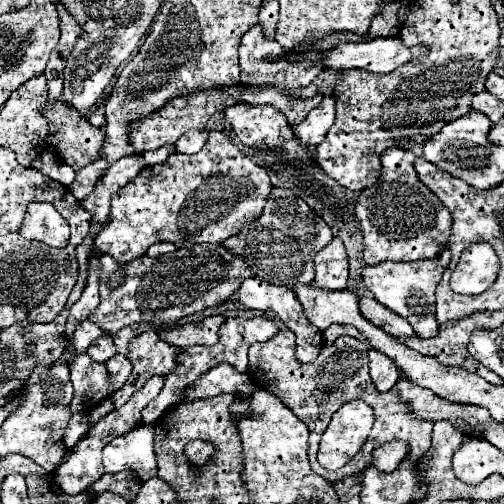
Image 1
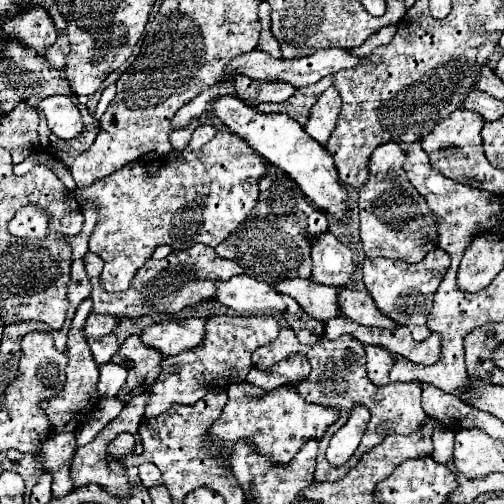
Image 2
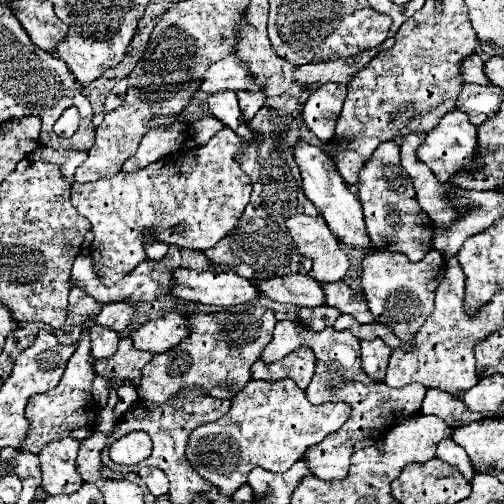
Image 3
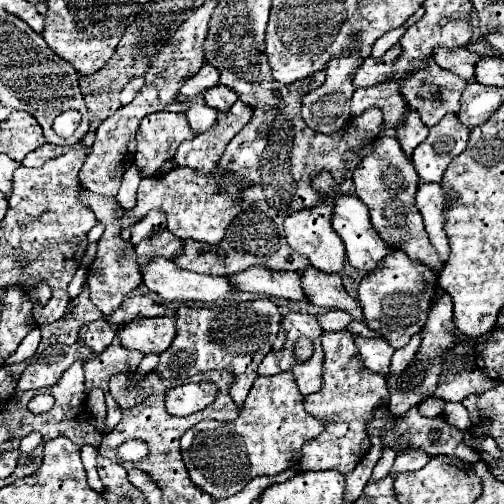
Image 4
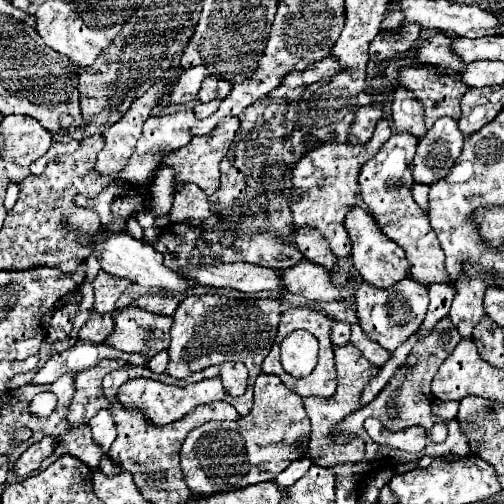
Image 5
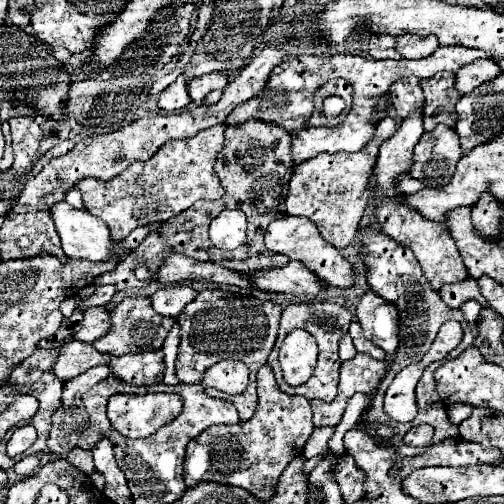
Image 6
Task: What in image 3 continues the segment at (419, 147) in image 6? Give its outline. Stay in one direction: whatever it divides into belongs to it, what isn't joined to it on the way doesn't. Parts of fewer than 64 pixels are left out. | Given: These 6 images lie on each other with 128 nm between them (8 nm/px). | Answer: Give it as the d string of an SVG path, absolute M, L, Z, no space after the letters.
M452 110L440 118L436 128L426 134L424 144L418 148L418 158L430 166L430 170L446 182L450 176L458 174L460 170L472 170L476 168L476 158L478 158L478 130L476 126L468 120L468 116L460 110Z

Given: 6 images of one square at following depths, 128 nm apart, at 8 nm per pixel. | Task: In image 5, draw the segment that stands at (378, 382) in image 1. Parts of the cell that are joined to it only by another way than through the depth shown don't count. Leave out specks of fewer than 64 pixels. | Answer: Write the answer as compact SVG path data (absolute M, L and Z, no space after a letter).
M358 324L352 326L352 336L350 336L350 340L352 340L352 344L364 354L364 358L366 358L368 362L376 364L378 368L384 366L384 364L390 360L390 352L384 350L384 348L380 348L380 344L374 344L374 342L362 332L362 328L360 328Z

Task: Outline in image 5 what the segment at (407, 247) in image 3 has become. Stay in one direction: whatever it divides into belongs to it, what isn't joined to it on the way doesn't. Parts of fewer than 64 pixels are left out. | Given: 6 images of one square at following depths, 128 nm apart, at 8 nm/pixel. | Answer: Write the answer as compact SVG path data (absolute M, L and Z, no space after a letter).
M392 134L390 140L382 144L378 154L362 166L358 184L360 196L374 216L378 228L406 252L410 276L430 286L434 282L448 282L448 274L444 268L444 250L440 248L436 232L432 230L428 216L420 212L412 198L414 178L410 162L416 152L416 144L418 140L408 134Z

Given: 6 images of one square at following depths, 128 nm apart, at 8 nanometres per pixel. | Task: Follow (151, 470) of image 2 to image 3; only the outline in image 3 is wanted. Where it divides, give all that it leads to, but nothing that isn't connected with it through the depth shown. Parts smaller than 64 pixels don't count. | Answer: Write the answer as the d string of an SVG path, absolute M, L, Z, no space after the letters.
M140 468L140 478L154 496L164 496L168 492L168 478L158 468Z

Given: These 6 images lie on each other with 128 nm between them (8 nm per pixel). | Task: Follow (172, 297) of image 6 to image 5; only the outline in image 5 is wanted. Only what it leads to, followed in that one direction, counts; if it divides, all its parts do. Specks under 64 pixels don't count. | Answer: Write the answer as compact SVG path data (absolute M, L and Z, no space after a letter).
M146 294L146 296L140 296L136 298L130 306L138 306L142 310L148 310L152 314L166 314L166 316L172 316L176 306L178 306L178 300L172 298L172 296L160 296L160 294Z

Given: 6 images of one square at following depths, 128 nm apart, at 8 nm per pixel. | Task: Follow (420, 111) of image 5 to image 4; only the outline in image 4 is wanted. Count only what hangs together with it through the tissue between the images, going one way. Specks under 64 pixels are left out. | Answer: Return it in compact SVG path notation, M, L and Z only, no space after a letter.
M412 110L408 112L408 120L404 120L404 128L400 128L400 132L396 132L396 138L406 154L406 158L412 156L412 150L428 136L428 126L420 120L418 112Z

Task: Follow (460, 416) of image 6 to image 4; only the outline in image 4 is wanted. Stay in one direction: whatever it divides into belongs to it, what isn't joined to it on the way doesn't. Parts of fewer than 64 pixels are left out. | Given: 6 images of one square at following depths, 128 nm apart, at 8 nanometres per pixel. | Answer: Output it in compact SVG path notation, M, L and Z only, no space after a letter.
M430 396L428 400L420 402L420 404L416 406L416 410L418 410L422 416L426 416L426 418L436 418L436 416L440 414L440 404L442 404L442 400Z

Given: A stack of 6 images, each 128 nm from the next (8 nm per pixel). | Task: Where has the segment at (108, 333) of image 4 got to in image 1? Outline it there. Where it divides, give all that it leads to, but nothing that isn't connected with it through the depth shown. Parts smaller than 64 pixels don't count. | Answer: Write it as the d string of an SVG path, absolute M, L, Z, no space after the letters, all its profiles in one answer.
M100 336L98 340L94 340L86 352L94 362L106 362L116 354L116 346L112 342L110 336Z

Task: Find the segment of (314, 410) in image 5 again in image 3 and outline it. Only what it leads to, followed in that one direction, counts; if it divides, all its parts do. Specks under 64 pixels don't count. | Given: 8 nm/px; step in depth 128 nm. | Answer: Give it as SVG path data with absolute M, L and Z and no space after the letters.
M280 320L274 330L272 342L264 348L260 354L260 360L264 362L276 362L282 360L292 352L292 348L306 346L316 356L316 374L312 378L312 384L306 388L306 396L312 404L324 404L324 402L346 402L352 408L352 414L348 422L338 430L326 436L324 442L312 446L304 458L308 460L308 466L312 474L320 480L342 480L348 474L350 468L350 454L358 448L374 446L392 426L402 424L416 416L420 412L420 404L424 398L426 388L422 384L408 384L402 388L390 388L384 382L372 382L370 376L360 366L360 340L352 332L336 332L334 328L324 328L322 332L312 332L302 328L296 322Z

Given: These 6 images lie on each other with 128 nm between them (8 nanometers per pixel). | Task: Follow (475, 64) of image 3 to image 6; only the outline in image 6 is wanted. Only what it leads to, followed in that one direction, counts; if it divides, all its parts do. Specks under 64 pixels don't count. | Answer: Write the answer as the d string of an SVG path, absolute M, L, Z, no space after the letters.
M404 34L396 42L396 50L404 58L428 58L434 54L434 50L440 46L436 36L416 36L416 34Z

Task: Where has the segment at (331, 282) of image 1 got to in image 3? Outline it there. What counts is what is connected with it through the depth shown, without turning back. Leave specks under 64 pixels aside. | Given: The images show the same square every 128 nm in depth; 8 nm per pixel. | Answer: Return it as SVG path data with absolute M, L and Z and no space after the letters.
M298 214L286 220L286 226L298 244L300 254L314 262L312 276L320 284L330 284L344 280L350 260L346 250L340 246L338 238L330 232L328 224L322 216L312 218L306 214Z

